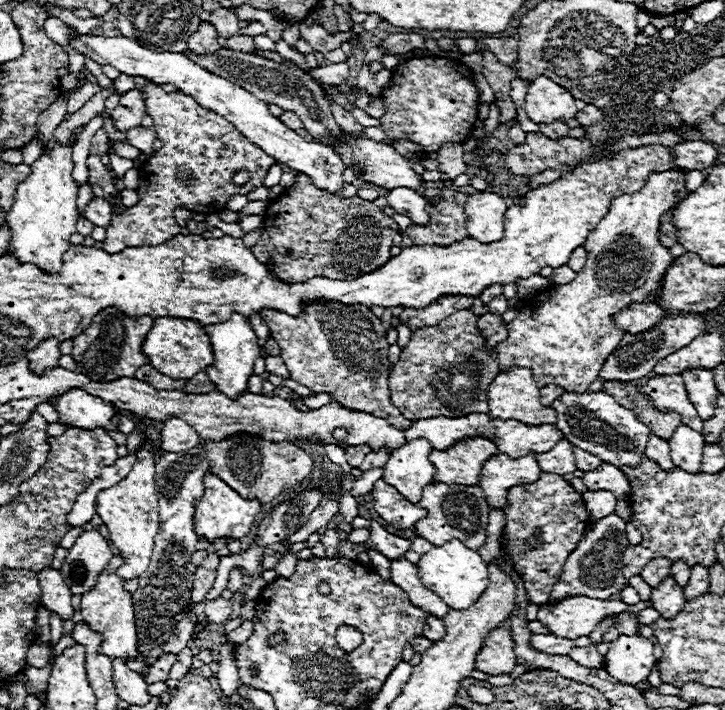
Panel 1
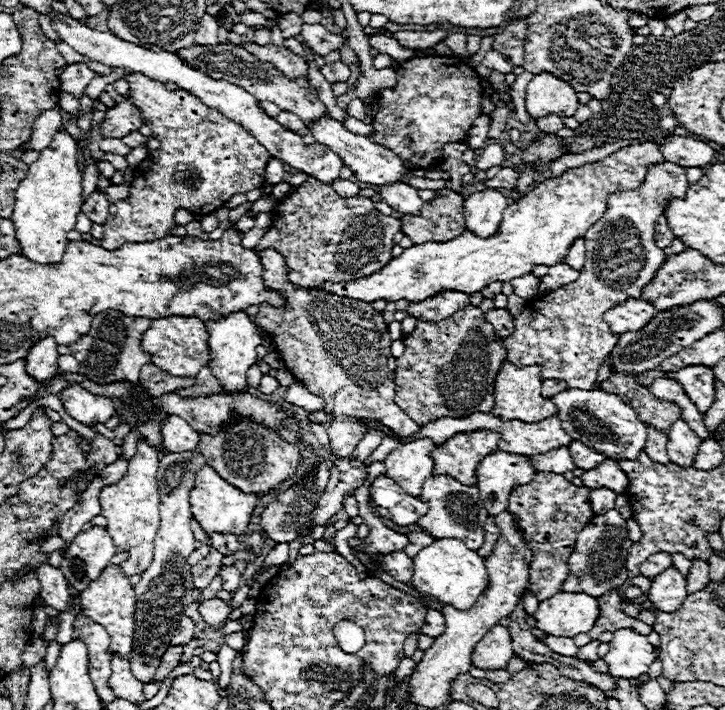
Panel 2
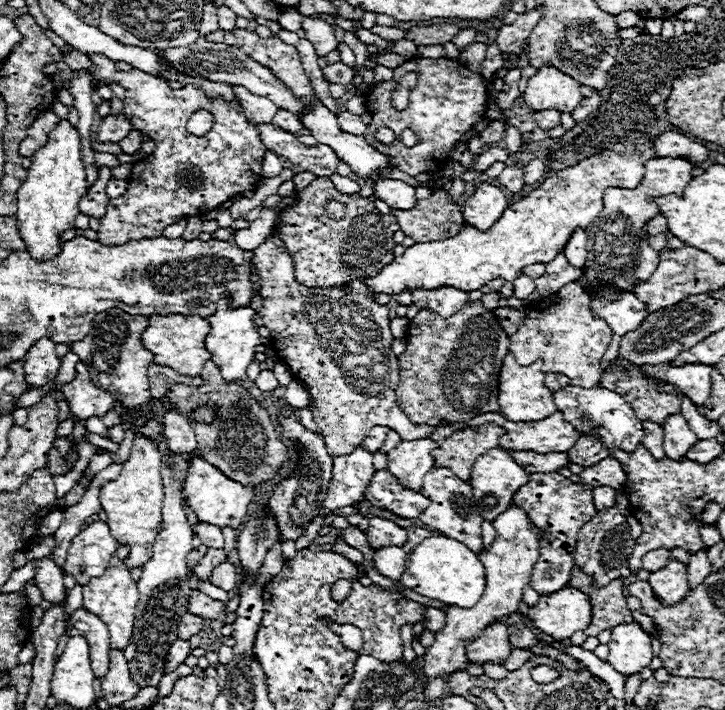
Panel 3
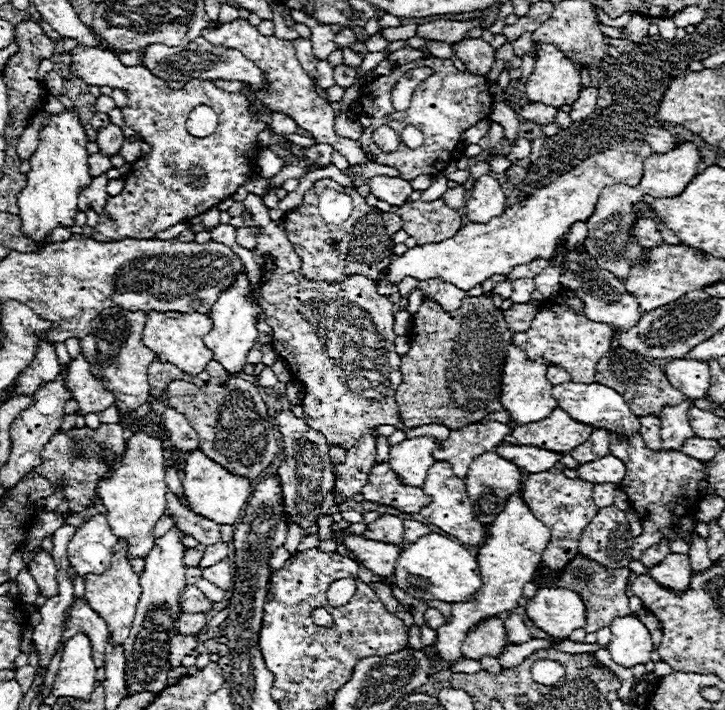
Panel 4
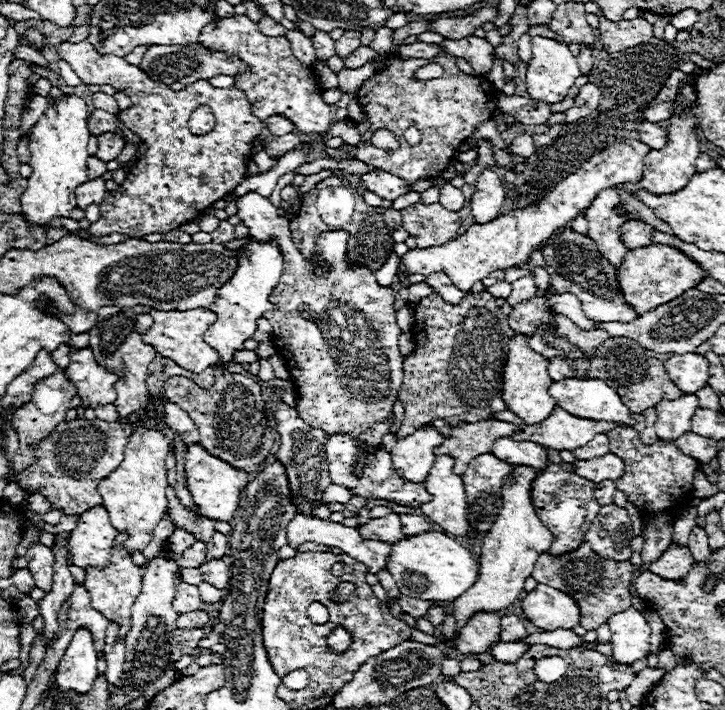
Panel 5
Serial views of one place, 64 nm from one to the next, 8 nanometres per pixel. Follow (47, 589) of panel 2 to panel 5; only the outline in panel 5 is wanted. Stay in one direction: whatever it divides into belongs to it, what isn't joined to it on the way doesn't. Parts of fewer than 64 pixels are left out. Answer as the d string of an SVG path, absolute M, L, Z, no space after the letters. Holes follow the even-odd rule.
M38 542L38 544L30 546L30 550L26 552L26 558L28 558L28 570L32 572L36 586L42 592L50 592L52 582L54 582L54 554L52 554L52 550Z

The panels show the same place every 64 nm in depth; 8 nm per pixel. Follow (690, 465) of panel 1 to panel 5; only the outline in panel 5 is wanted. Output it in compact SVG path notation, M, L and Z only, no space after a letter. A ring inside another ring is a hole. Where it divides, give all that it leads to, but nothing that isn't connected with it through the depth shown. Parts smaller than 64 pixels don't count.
M682 394L678 400L662 400L656 406L658 412L658 438L664 442L676 442L682 434L690 432L690 420L698 408L698 396Z

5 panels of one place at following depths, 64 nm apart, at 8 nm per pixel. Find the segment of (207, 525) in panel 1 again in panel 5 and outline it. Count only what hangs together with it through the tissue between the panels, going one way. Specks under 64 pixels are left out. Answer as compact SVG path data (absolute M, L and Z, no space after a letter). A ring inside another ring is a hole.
M192 444L186 450L186 488L190 490L192 500L198 506L198 512L202 516L210 520L220 520L220 522L232 522L240 506L242 490L246 486L248 486L246 472L232 468L230 464L218 460L216 456L210 456L206 450L202 450L200 444Z

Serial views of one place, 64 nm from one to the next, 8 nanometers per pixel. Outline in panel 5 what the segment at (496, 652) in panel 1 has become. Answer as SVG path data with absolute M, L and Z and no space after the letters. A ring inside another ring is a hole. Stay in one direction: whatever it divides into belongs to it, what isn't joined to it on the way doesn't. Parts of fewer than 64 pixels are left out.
M494 612L476 614L466 628L462 628L456 650L460 654L482 654L492 652L492 646L500 642L500 616Z

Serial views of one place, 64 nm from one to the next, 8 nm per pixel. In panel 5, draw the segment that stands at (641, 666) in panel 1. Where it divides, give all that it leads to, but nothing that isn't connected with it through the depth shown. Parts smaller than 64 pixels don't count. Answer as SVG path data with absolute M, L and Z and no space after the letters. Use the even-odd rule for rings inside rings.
M628 608L626 612L612 616L608 620L608 626L612 630L610 646L614 662L630 664L648 656L650 628L646 624L646 618L638 610Z

